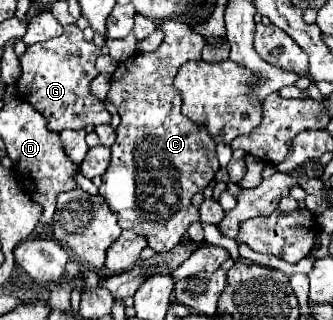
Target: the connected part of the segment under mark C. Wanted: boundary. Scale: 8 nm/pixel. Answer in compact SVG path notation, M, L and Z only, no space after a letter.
M184 19L164 21L158 29L164 33L160 49L132 55L118 65L110 79L108 99L116 105L122 121L116 129L110 167L100 185L100 195L118 215L118 225L146 237L148 247L156 253L170 251L180 243L190 223L200 219L192 197L204 191L220 169L212 135L180 113L182 97L174 87L176 71L186 61L200 59L204 37L194 33Z

